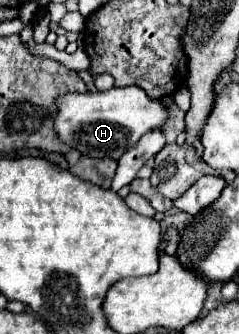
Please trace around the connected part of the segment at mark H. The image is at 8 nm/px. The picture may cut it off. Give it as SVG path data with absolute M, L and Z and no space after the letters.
M113 87L105 93L67 93L55 99L55 133L71 149L87 157L111 157L119 159L125 149L133 147L145 131L163 127L167 119L167 107L159 99L145 97L141 87Z

